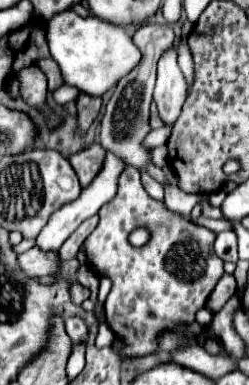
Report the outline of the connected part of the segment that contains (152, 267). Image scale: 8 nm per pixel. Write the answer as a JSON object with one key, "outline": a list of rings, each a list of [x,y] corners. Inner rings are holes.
{"outline":[[[128,167],[128,171],[124,171],[124,175],[120,175],[120,187],[118,187],[116,197],[114,197],[112,201],[108,201],[108,203],[98,211],[98,215],[100,215],[100,223],[98,223],[98,227],[92,231],[92,235],[86,239],[84,245],[86,245],[86,253],[88,253],[88,263],[94,267],[94,271],[100,273],[100,275],[108,275],[108,277],[112,279],[112,283],[114,283],[110,295],[108,295],[108,299],[106,299],[106,303],[104,303],[104,313],[106,313],[106,323],[108,323],[108,327],[112,329],[114,337],[120,339],[120,343],[122,343],[122,347],[116,349],[116,353],[122,355],[122,357],[128,357],[128,359],[152,355],[152,353],[158,351],[158,339],[160,339],[166,331],[172,331],[176,325],[190,325],[190,323],[194,321],[196,311],[202,309],[202,307],[206,305],[208,295],[212,293],[212,289],[216,287],[216,283],[220,281],[220,277],[224,275],[222,261],[218,259],[218,255],[214,255],[214,247],[212,247],[212,245],[214,245],[214,239],[216,239],[216,233],[212,233],[212,231],[206,229],[206,227],[198,227],[198,225],[190,223],[190,221],[188,221],[184,215],[180,215],[180,213],[168,211],[168,209],[164,207],[162,201],[154,201],[154,199],[144,191],[144,187],[142,187],[142,183],[140,183],[140,171],[138,171],[136,167]],[[138,227],[150,229],[150,233],[152,233],[152,239],[150,239],[148,245],[144,245],[144,247],[132,247],[132,245],[126,241],[126,237],[128,237],[134,229],[138,229]]]}

